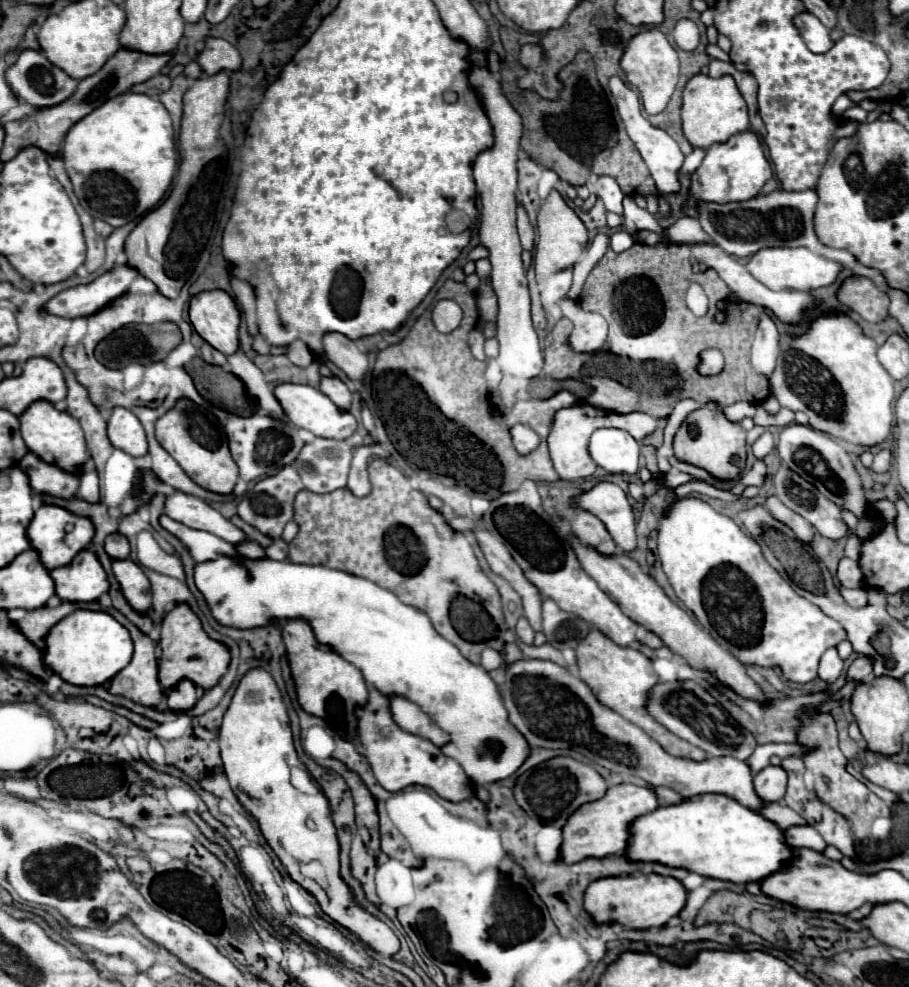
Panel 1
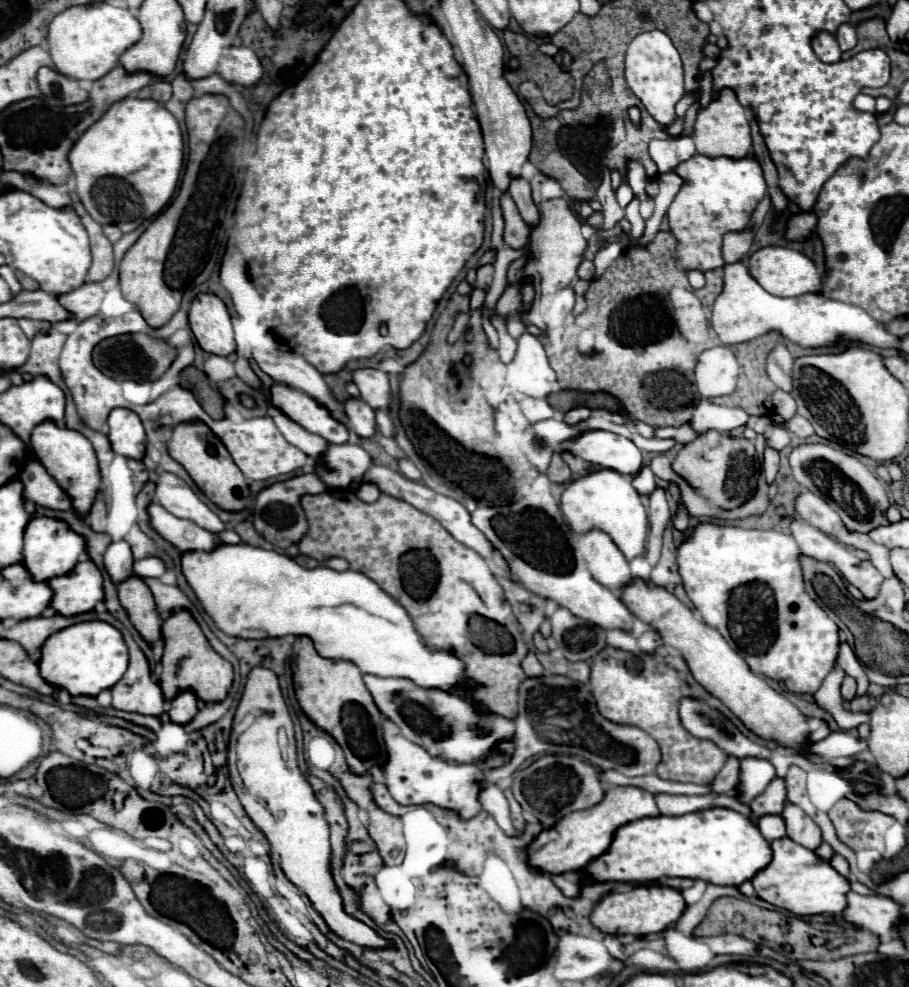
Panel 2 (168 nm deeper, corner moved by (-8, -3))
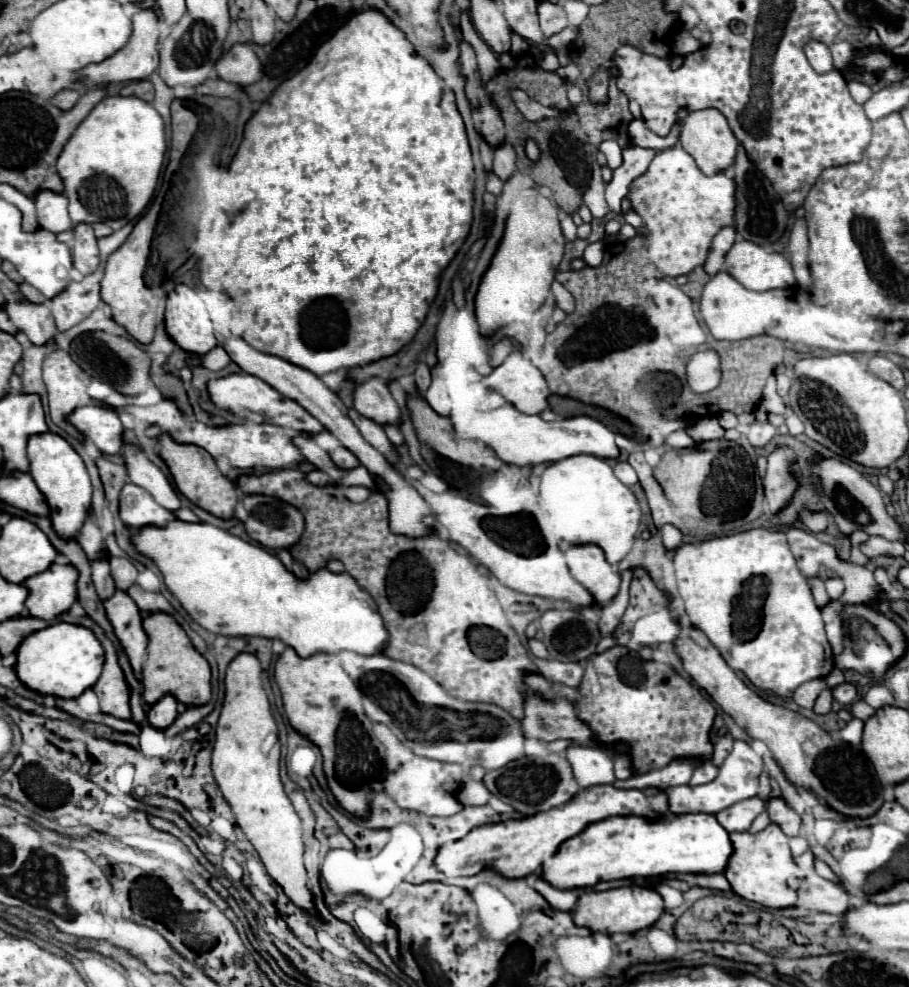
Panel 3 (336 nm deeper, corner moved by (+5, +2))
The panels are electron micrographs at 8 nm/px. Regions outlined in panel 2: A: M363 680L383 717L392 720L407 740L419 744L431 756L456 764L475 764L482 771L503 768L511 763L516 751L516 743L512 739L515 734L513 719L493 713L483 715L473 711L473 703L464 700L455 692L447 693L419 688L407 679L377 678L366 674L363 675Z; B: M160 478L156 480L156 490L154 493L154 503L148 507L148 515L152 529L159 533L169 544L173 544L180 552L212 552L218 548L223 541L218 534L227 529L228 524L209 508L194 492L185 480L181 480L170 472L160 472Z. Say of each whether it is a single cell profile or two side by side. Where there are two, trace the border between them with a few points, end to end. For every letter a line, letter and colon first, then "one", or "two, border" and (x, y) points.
A: two, border (511, 738), (505, 737), (500, 739), (474, 763)
B: two, border (154, 502), (157, 502), (177, 517), (190, 519), (217, 535)

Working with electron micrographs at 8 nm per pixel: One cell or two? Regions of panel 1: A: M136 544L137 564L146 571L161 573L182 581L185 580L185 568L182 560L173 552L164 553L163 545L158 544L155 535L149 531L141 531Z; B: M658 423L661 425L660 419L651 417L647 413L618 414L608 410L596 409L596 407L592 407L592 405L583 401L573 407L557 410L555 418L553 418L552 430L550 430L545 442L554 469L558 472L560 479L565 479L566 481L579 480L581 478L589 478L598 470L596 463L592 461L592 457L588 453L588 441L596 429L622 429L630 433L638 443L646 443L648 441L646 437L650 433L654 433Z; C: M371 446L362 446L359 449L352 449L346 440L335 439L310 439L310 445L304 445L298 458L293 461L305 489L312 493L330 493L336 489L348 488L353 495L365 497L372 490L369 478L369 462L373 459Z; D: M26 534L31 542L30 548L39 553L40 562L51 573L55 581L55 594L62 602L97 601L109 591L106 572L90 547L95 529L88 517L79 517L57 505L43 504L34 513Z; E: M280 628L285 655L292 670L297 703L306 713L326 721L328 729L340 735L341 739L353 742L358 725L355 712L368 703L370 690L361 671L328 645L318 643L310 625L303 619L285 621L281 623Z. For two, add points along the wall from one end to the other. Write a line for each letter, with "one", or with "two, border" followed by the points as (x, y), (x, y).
A: one
B: one
C: two, border (354, 451), (347, 474), (346, 486)
D: two, border (89, 547), (81, 550), (68, 564), (57, 566), (49, 571)
E: one

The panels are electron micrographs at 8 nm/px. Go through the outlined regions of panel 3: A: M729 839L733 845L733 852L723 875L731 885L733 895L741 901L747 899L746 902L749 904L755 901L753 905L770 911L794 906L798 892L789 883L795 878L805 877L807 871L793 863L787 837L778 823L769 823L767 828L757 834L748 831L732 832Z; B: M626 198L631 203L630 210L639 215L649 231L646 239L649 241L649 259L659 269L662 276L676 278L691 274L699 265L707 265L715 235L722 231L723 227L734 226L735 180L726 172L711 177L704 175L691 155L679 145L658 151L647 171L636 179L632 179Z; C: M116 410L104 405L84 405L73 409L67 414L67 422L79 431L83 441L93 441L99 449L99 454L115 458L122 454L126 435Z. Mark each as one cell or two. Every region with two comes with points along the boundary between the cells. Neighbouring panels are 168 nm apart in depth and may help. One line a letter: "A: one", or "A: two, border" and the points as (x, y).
A: one
B: one
C: one

